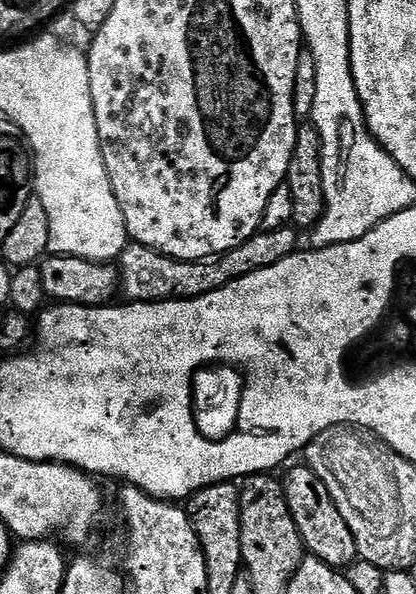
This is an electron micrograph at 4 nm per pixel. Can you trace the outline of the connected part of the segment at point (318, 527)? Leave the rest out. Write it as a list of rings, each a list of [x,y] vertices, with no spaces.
[[[291,465],[282,487],[288,500],[288,508],[292,512],[292,520],[296,520],[296,528],[302,537],[303,547],[313,557],[320,559],[324,564],[335,568],[349,568],[353,562],[359,561],[356,540],[352,536],[352,528],[344,524],[344,516],[340,516],[340,508],[332,500],[332,492],[324,485],[324,480],[316,476],[309,466]]]

